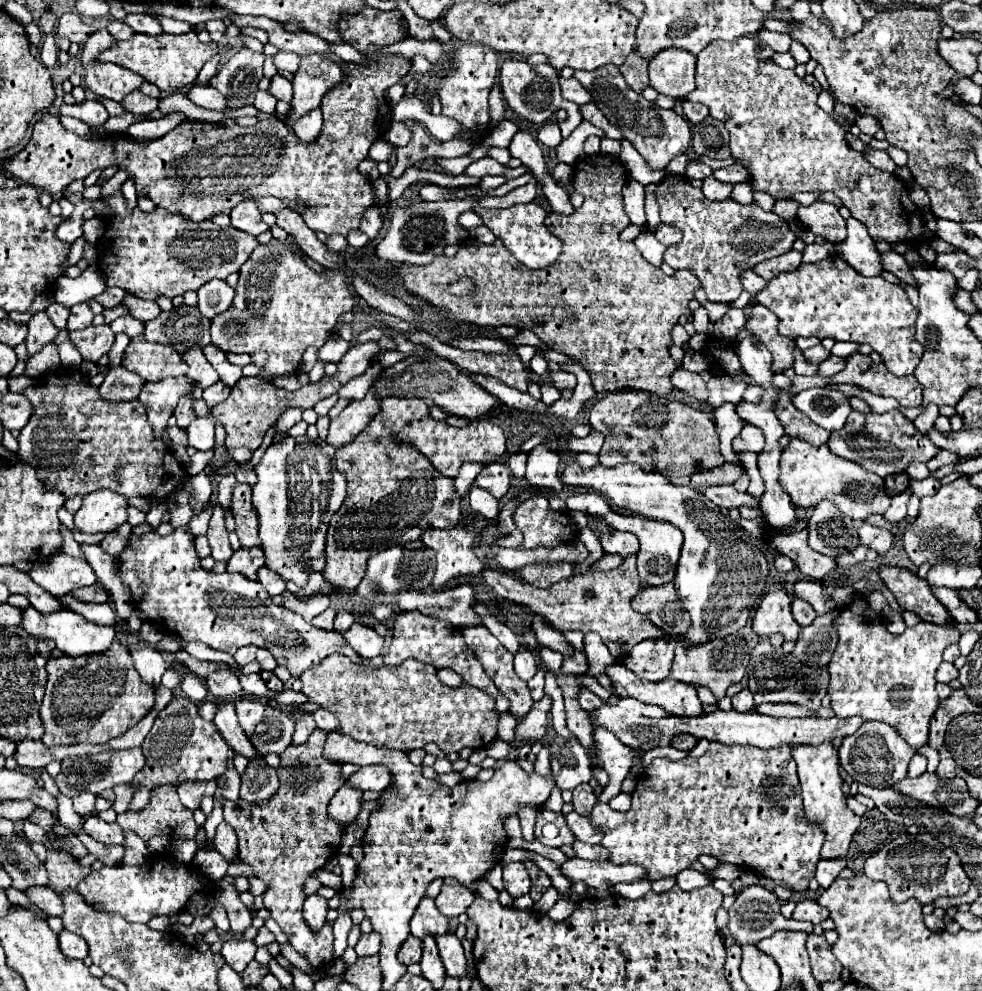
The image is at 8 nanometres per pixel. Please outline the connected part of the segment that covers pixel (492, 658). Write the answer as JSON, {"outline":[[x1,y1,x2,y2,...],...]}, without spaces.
{"outline":[[472,626,462,630,464,640,470,650,482,662,486,674,494,680,500,694,504,694,510,702,508,712,514,718,522,718,532,708,532,696,528,684,520,680,514,672,514,654,510,654,490,632,486,626]]}

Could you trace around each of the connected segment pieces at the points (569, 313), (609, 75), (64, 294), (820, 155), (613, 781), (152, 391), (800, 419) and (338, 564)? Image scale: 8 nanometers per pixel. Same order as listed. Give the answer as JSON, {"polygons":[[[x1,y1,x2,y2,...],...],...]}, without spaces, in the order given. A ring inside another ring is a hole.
{"polygons":[[[586,156,574,166,572,186,584,196,584,204,570,216,548,216,548,228,564,242,564,260,558,260,544,270,528,270,520,264,512,252,500,244,496,238,492,244,468,238,460,244,458,254,448,260,438,256,426,266,400,264,398,276,400,282,414,294,422,296,436,308,448,310,446,322,470,322,478,326,514,326,518,330,534,332,544,344,552,350,566,354,576,360,592,378,596,392,614,392,614,390,648,390,654,394,666,394,672,390,670,374,676,370,672,356,668,354,670,328,678,318,688,310,688,302,696,296,700,282,694,272,676,270,674,276,666,276,660,268,648,264,644,256,630,244,620,242,618,234,630,224,624,202,622,186,628,180,628,172,618,158,610,156],[460,276,470,276,476,282,474,298,456,298,446,292,446,286,456,282]],[[608,64,592,72,576,70,574,78,592,94,594,104,602,110,602,114,610,120,610,124,616,126,624,134,624,138,628,138,636,146,636,150,652,170,664,170,676,156,686,154,692,140,690,122,678,116,674,110,664,110,644,100,642,94,636,94,626,84,620,68]],[[88,266,78,278,60,276,54,284,54,298,58,304,72,308,78,302,94,300,106,288,108,286,104,286,104,276,100,276,100,270,96,266]],[[744,36,744,38,736,38,736,40,732,40,732,42,724,42,724,40,714,40,714,42,710,42,710,44,698,54,698,62,696,62,696,90,692,90,692,92,686,96,688,102,698,102,698,104,708,106,710,116,714,116,716,120,724,122,726,130,730,132,730,152,732,152,732,158,736,158,738,164,742,164,742,166,748,170,748,176,750,176,750,178,748,178,748,184,750,184,750,188,756,190,756,192,768,192,768,194,772,194,776,200,792,200,794,194,798,194,798,192,832,192,832,194,836,194,836,196,842,200,842,206,846,206,846,208,850,210,850,214,852,214,856,220,860,220,860,222,866,224,866,228,868,228,868,232,870,232,870,236,872,236,874,242,884,240,884,242,888,242,888,244,898,244,898,242,910,244,910,242,922,242,922,240,924,240,936,254,940,254,940,252,960,252,960,248,956,248,956,246,944,242,942,238,938,238,934,232,928,230,928,226,922,222,922,212,920,212,920,208,910,200,908,188,906,188,906,184,904,184,898,176,888,174,888,172,882,172,882,170,876,170,876,168,866,160,866,156,864,156,862,152,856,152,856,150,852,150,852,148,848,146,846,128,840,126,838,122,834,122,834,120,830,118,830,114,826,114,822,108,818,108,818,104,816,104,816,94,818,94,818,92,814,90,814,86,812,86,812,84,806,84,804,78,796,76,794,70,784,70,784,68,780,68,772,58,760,60,760,58,758,58,760,52,762,52,762,46,760,46,754,38,746,38,746,36]],[[594,726,594,742,596,744,594,744,594,750,590,752,590,758,594,764,602,764,610,776,610,784,604,788,598,800,608,804,608,800,620,792,620,784,630,774,636,762,636,754,634,754,634,748,624,746,612,732,604,728]],[[188,376,146,382,144,388,140,390,138,400,146,406,148,422,152,424,158,440,162,440,162,432,166,428,168,418,172,416,172,410,174,410,178,398,190,390,192,390,192,384,190,384]],[[782,390,780,398,776,400,776,416,780,420,780,424,784,426,786,436,790,438,800,438,808,444,814,446,822,446,826,444,830,432,820,428,818,424,812,424,812,420,808,420,808,416,804,416,794,404,792,404,792,394]],[[384,398,380,404,380,412,370,420,370,424,346,446,336,452,336,466,344,474,348,482,348,494,340,510,332,516,328,536,326,536,326,564,322,576,330,584,340,584,340,588,354,590,360,584,366,560,392,544,408,544,418,540,422,530,432,528,452,528,458,524,462,514,462,504,458,496,452,496,452,478,440,476,436,468,432,468,430,460,416,452,414,446,398,442,398,432,404,430,414,420,422,420,430,416,424,400,416,398]]]}

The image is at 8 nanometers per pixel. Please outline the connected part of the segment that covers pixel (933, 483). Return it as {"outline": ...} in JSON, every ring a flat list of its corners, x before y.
{"outline":[[930,474,930,476,924,478,924,480,912,480,912,482,910,482,910,492,912,492,914,496,922,498,922,496,932,496,932,494,936,494,940,486,942,486,942,482,940,482,934,474]]}

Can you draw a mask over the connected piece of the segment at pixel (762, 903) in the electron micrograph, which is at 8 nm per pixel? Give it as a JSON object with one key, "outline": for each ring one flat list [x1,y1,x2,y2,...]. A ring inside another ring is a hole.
{"outline":[[748,886,744,888,738,896,736,902,730,906,728,910,730,914,730,922,728,922,728,930,734,936,734,940,744,946,744,944,756,944,762,938,772,936,778,930,796,930,804,931,808,934,813,933,813,924,810,922,802,922,784,918,780,912,780,900,776,898,774,892,762,888,762,886]]}

